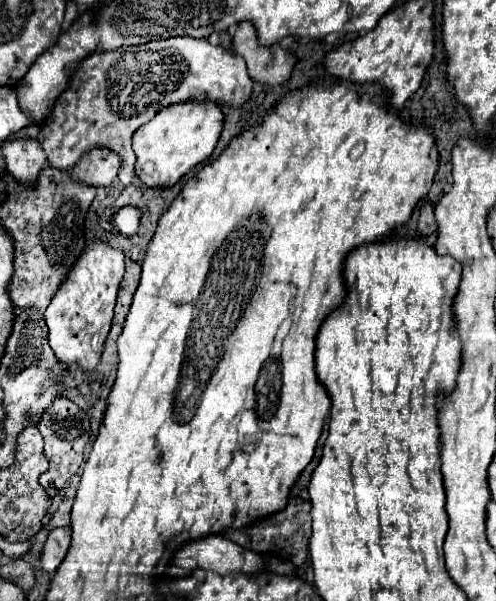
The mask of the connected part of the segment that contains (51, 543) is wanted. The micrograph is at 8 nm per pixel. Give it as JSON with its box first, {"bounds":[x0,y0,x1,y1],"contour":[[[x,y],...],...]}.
{"bounds":[40,527,72,575],"contour":[[[58,527],[58,529],[50,531],[50,535],[42,547],[42,553],[40,553],[40,569],[44,573],[54,575],[54,571],[66,557],[66,551],[70,545],[70,535],[72,535],[70,527]]]}

